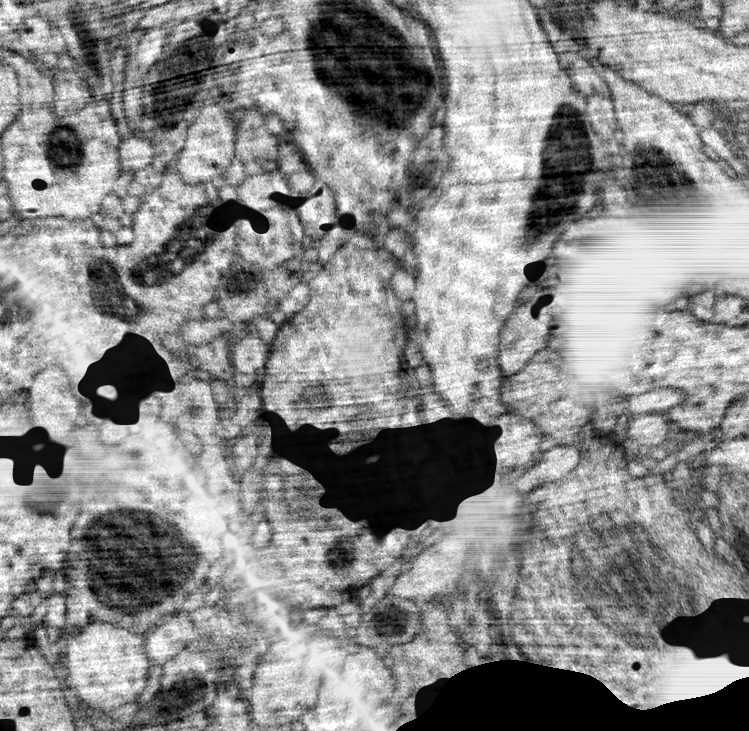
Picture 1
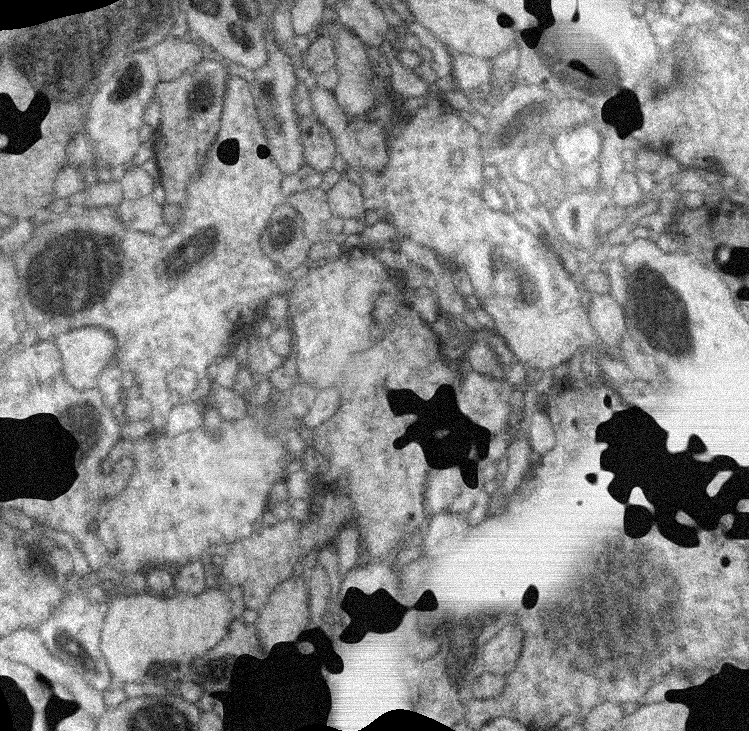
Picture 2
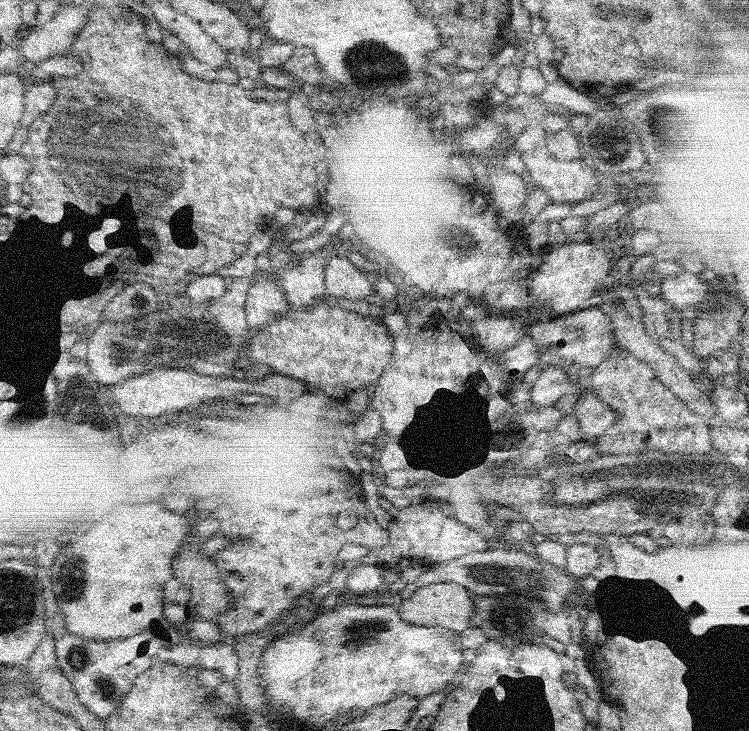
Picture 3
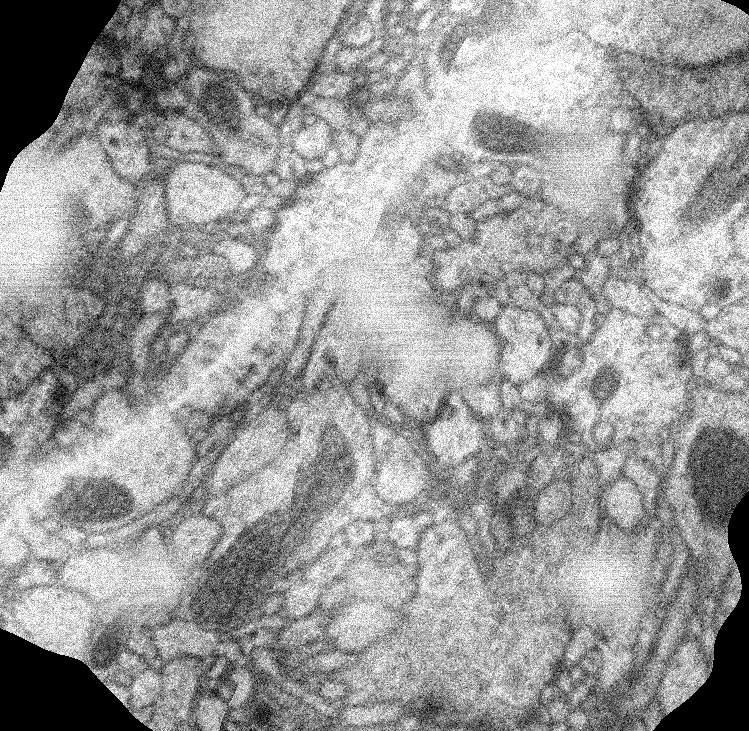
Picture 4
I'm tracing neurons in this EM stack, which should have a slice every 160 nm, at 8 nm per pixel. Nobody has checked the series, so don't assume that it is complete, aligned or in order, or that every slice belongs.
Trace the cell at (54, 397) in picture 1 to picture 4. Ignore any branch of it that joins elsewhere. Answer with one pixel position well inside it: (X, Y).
(200, 192)

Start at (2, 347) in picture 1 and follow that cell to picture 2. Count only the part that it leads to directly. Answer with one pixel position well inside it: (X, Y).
(178, 302)

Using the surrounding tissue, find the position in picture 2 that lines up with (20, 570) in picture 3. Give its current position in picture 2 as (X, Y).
(193, 711)

